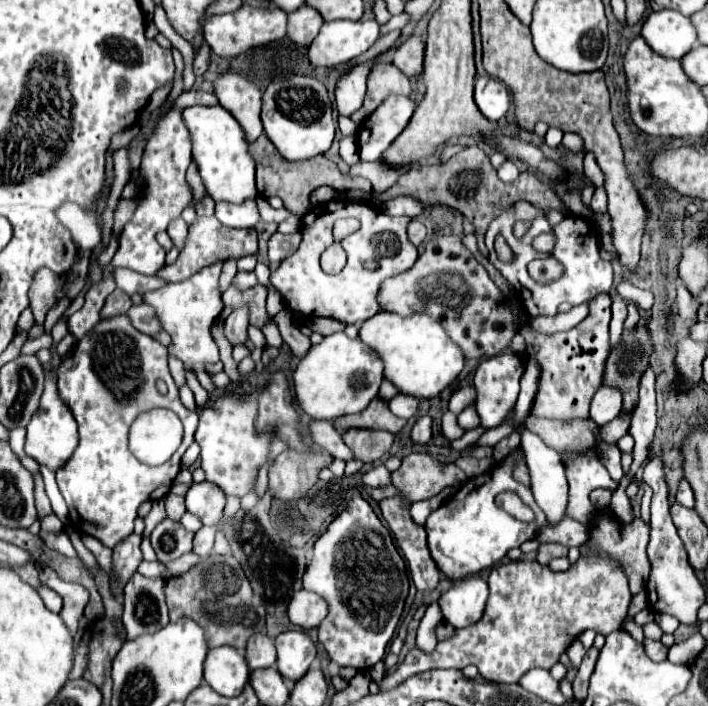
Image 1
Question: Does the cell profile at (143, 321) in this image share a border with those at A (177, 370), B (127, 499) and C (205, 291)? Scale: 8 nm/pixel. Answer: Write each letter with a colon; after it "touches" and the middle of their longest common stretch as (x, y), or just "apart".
A: apart
B: touches (136, 328)
C: touches (154, 313)

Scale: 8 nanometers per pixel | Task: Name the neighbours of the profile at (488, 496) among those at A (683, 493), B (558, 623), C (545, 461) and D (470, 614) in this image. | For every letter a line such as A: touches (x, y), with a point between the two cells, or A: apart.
A: apart
B: touches (497, 563)
C: touches (539, 507)
D: touches (466, 576)

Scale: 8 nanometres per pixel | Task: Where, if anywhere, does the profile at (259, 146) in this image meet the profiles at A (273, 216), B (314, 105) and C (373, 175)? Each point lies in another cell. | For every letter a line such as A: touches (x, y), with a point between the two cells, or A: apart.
A: touches (288, 210)
B: touches (286, 158)
C: touches (362, 177)

